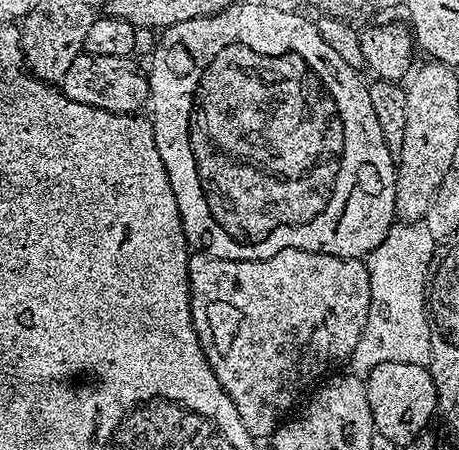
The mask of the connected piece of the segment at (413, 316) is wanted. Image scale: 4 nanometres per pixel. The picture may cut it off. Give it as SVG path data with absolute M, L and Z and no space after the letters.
M395 224L391 226L386 241L381 242L378 249L369 255L370 319L366 321L362 339L352 359L352 370L357 377L363 380L369 378L372 370L378 364L385 362L420 364L421 366L429 363L434 352L432 319L428 313L428 283L432 278L434 249L436 249L434 236L425 224Z

